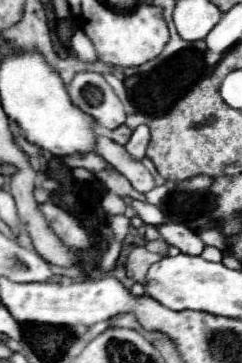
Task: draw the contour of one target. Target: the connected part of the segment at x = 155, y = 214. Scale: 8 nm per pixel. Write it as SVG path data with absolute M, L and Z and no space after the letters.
M131 200L129 206L135 212L135 216L139 216L145 224L163 224L163 222L167 222L163 212L157 206L151 206L151 204L141 202L141 200Z

